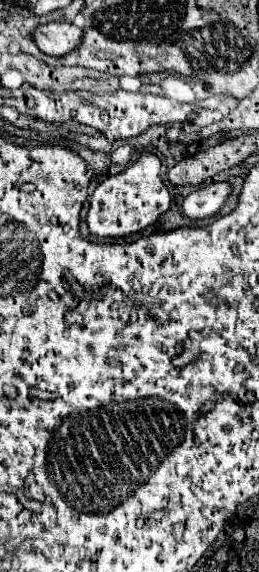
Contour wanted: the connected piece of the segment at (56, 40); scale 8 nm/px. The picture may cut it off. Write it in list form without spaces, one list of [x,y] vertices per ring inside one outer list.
[[[65,21],[47,23],[33,31],[33,41],[37,43],[37,47],[43,53],[55,55],[55,57],[73,53],[73,49],[81,45],[81,37],[83,37],[83,29],[79,29],[73,23],[65,23]]]

